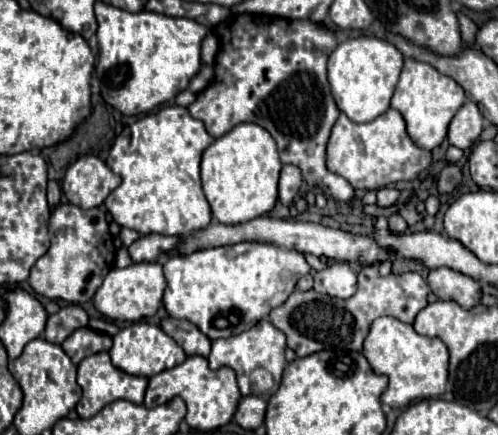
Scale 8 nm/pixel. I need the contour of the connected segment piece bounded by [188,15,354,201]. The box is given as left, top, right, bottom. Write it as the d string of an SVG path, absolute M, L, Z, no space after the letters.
M232 15L232 17L224 19L220 25L216 25L216 27L214 27L214 33L218 33L218 37L220 37L220 41L222 41L220 53L218 53L218 57L216 57L216 71L214 71L214 77L212 77L210 85L208 85L202 93L198 93L198 95L196 95L196 101L188 107L190 115L196 117L196 119L200 119L200 121L204 121L206 131L208 131L212 137L222 137L222 135L226 135L234 125L240 125L240 123L246 123L246 121L256 123L256 125L262 125L262 127L274 137L274 141L278 143L280 161L282 161L282 163L292 163L292 165L300 167L302 177L304 177L304 181L306 181L310 187L318 187L318 189L322 189L324 195L330 195L330 197L334 197L334 199L338 199L338 201L348 201L348 199L352 199L354 189L350 187L350 183L348 183L344 177L340 177L340 175L336 175L336 173L330 173L330 171L326 169L326 143L328 143L328 139L330 139L332 125L336 123L336 119L338 119L338 115L340 115L340 111L338 111L338 107L334 105L334 99L332 99L332 95L330 95L330 85L328 85L328 77L326 77L326 57L330 55L330 49L334 49L334 45L336 45L334 31L332 31L330 27L322 25L322 23L306 21L306 19L292 21L292 19L280 19L280 17L268 17L268 15Z

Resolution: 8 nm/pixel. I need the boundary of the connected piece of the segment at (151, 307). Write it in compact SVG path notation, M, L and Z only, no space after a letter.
M142 263L124 269L112 269L94 295L94 307L102 315L114 321L140 321L156 315L164 289L166 289L166 279L162 275L160 263Z

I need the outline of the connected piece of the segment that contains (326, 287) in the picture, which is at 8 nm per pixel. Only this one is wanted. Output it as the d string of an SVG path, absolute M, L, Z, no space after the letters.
M332 263L314 275L314 291L336 299L350 299L356 293L356 273L348 263Z

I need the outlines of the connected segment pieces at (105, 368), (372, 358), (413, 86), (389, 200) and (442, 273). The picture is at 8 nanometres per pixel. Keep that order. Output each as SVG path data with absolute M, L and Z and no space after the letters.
M96 353L96 355L86 357L78 365L78 385L82 387L82 399L78 401L76 411L82 419L88 419L88 417L94 417L104 405L108 405L112 401L118 401L118 399L126 399L126 401L132 401L132 403L142 403L146 387L148 387L148 379L122 373L120 369L116 369L110 363L108 353Z
M378 317L366 339L362 355L372 365L374 373L386 375L390 379L386 391L382 393L382 403L398 409L406 407L418 399L438 397L446 389L448 379L448 349L438 337L418 335L412 325L406 325L394 317Z
M412 57L404 61L404 69L402 69L400 81L398 81L394 97L390 101L390 105L396 111L402 113L410 139L418 147L422 147L426 151L436 149L444 141L446 131L448 131L448 123L452 121L456 111L464 103L466 103L464 89L454 79L446 77L444 73L434 69L430 63L422 63L422 61L412 59Z
M380 189L378 191L378 205L390 207L392 203L396 203L398 197L400 197L400 191L396 191L396 189Z
M446 267L432 269L428 275L428 285L438 299L442 301L452 299L464 309L472 309L480 305L480 299L482 299L480 283L454 269L446 269Z

